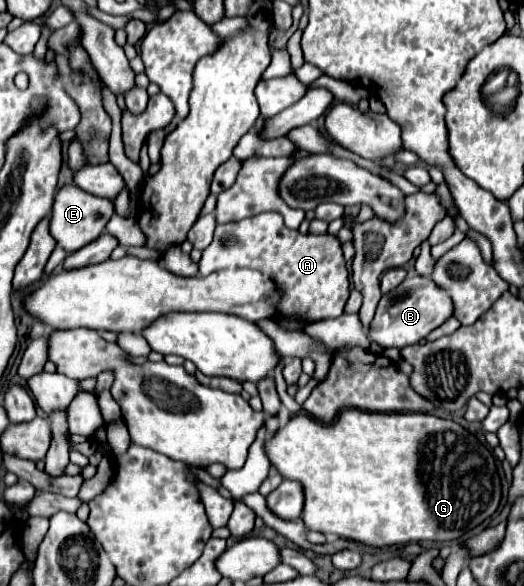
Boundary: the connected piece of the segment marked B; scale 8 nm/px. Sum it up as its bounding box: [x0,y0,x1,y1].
[367,276,453,348]

